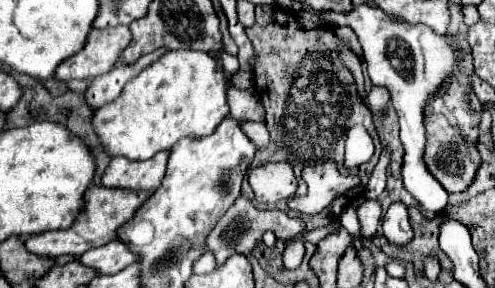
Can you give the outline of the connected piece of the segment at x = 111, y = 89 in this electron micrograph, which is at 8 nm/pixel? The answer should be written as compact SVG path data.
M159 47L157 51L153 51L149 55L143 55L143 59L137 61L137 63L121 63L113 71L109 71L107 75L101 75L101 77L91 79L91 83L87 87L87 93L85 93L87 103L91 107L95 107L95 105L101 107L101 105L107 105L107 103L115 101L119 97L119 91L123 89L123 85L129 79L133 79L135 75L139 75L145 69L145 65L157 61L167 51L169 51L167 47Z

